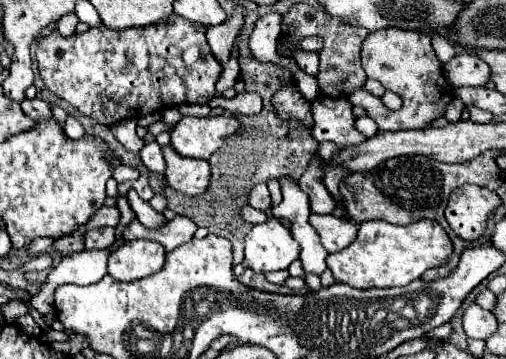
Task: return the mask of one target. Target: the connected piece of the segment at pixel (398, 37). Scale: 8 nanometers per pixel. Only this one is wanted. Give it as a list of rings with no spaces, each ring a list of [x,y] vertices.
[[[380,29],[380,31],[374,31],[374,33],[368,33],[368,37],[364,39],[362,43],[362,67],[366,71],[368,77],[380,81],[386,90],[390,90],[398,94],[402,99],[402,109],[398,111],[390,111],[388,107],[384,107],[384,103],[370,95],[368,91],[364,89],[358,89],[356,93],[352,93],[348,99],[352,103],[358,103],[366,109],[366,115],[370,119],[376,121],[378,125],[378,131],[402,131],[402,129],[424,129],[428,127],[434,119],[442,117],[444,115],[444,107],[452,101],[452,89],[448,85],[448,81],[444,79],[442,75],[442,63],[440,59],[436,57],[434,49],[432,49],[432,43],[430,43],[430,37],[420,33],[420,31],[404,31],[404,29]]]

